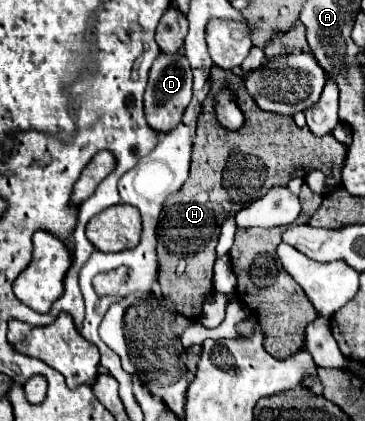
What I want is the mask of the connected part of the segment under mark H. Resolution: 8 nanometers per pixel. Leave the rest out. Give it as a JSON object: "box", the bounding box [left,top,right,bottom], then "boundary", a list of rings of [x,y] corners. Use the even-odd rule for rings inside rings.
{"box":[156,66,346,320],"boundary":[[[212,66],[210,70],[210,94],[206,96],[206,100],[202,102],[200,108],[200,116],[196,122],[196,136],[192,140],[192,166],[190,166],[190,178],[184,182],[184,186],[172,194],[162,208],[160,214],[160,222],[158,222],[158,246],[156,246],[156,256],[158,256],[158,282],[162,286],[162,294],[164,298],[172,300],[176,304],[176,308],[182,312],[182,316],[188,316],[190,320],[198,320],[200,318],[200,306],[204,302],[204,296],[208,296],[208,292],[212,292],[212,266],[216,262],[216,236],[220,232],[220,224],[222,220],[226,220],[228,216],[234,216],[240,208],[246,208],[248,204],[252,204],[252,200],[258,200],[260,196],[264,196],[264,192],[268,192],[268,188],[272,186],[286,186],[292,178],[300,176],[308,176],[308,172],[312,170],[320,170],[328,176],[328,192],[340,186],[340,164],[344,162],[344,152],[346,148],[334,140],[332,134],[318,138],[312,136],[312,132],[308,128],[298,128],[294,124],[292,118],[288,116],[278,116],[278,114],[270,114],[264,112],[256,106],[256,102],[248,96],[246,86],[242,82],[240,76],[236,76],[234,72],[224,72],[222,68]],[[226,86],[232,86],[234,94],[236,94],[236,104],[240,106],[240,110],[244,112],[244,126],[234,130],[226,130],[224,126],[218,124],[216,114],[214,114],[214,106],[212,100],[214,96]]]}

